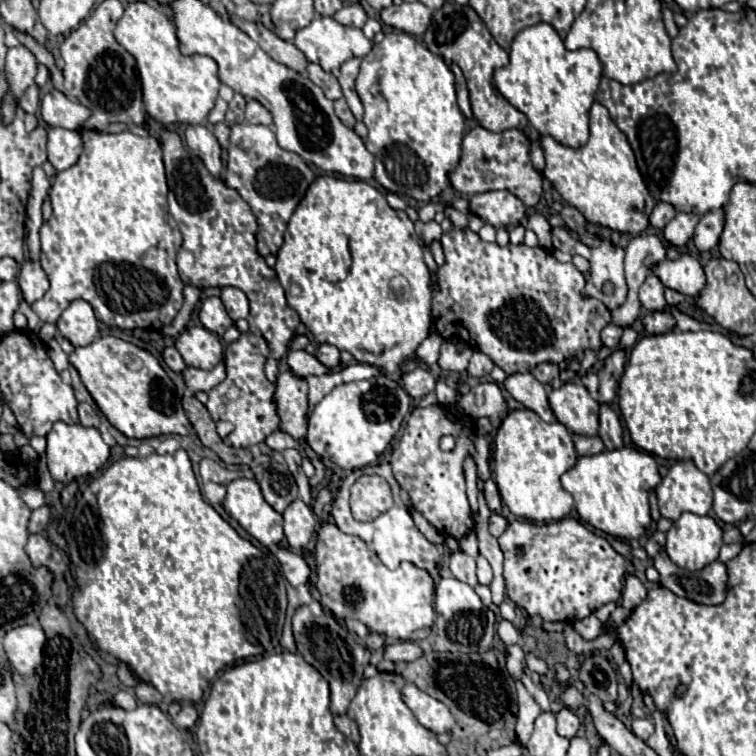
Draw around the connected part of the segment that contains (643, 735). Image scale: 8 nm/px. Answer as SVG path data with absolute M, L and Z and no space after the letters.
M634 719L632 721L632 731L634 731L636 737L646 741L650 737L650 733L654 733L654 723L648 721L648 719Z

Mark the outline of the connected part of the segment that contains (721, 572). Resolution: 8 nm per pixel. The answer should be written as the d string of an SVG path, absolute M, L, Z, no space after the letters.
M664 547L652 559L654 567L660 573L660 585L670 589L680 597L688 597L696 603L704 605L720 605L726 597L726 565L712 561L700 573L688 573L688 569L680 569L668 561L668 553Z

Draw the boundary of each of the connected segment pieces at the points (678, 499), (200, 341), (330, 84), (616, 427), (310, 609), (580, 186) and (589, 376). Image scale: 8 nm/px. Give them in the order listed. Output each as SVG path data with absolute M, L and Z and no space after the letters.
M692 461L674 463L656 487L660 515L676 521L684 511L708 515L712 509L712 485Z
M204 327L184 329L176 337L176 349L190 367L212 369L222 361L222 345L214 333L208 333Z
M310 63L310 65L308 65L308 77L324 91L324 95L326 95L328 99L336 101L336 99L342 97L342 89L340 89L338 79L336 79L332 73L320 69L320 65Z
M600 403L600 429L598 435L602 437L606 449L622 447L622 425L614 409L606 403Z
M318 601L296 609L292 617L292 629L298 653L330 683L330 711L334 715L344 715L352 697L356 695L358 685L362 683L362 671L370 661L370 651L364 645L356 643L354 635L344 625L340 625L336 617Z
M594 101L590 107L590 139L578 149L566 147L548 135L541 136L530 126L525 132L531 140L540 141L546 155L546 167L542 175L554 185L564 201L574 205L586 217L588 223L632 235L644 231L650 225L648 217L654 209L654 199L644 185L626 135L616 127L602 103Z
M588 371L582 375L582 383L586 385L586 389L590 391L592 397L598 397L598 377L594 371Z

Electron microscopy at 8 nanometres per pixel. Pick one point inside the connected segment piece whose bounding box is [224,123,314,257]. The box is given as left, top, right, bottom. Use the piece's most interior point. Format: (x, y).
(271, 180)

